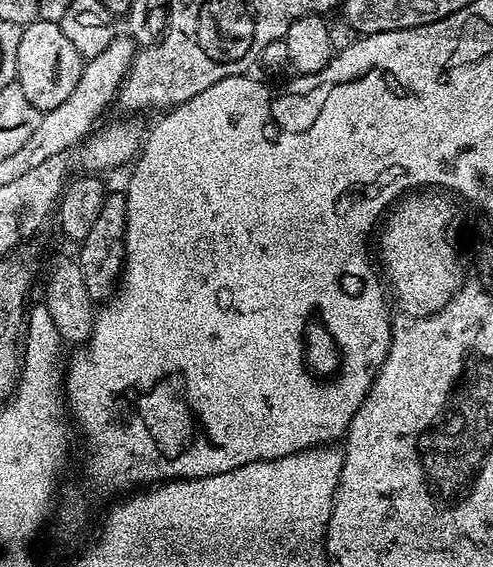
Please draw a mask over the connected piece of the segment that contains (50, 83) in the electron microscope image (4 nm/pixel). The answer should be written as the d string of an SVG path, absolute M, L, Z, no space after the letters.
M34 19L21 31L21 42L17 46L17 83L25 90L25 98L37 106L40 114L47 113L55 106L61 106L69 94L73 94L73 86L77 86L77 78L81 78L85 61L76 48L69 43L69 38L61 34L58 24Z

